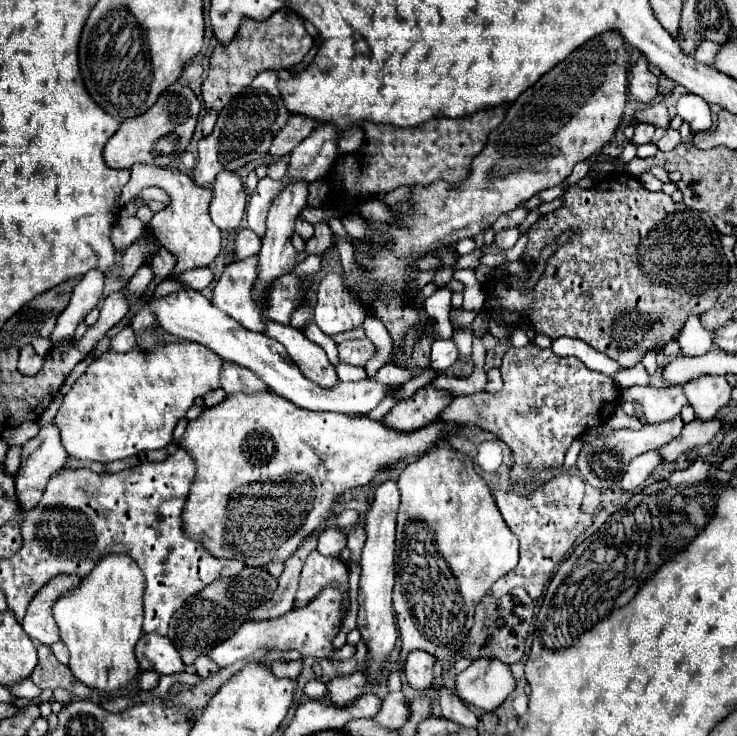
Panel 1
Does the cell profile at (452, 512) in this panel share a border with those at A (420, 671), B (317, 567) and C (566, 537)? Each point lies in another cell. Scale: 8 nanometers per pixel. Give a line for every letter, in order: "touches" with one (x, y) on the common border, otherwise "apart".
A: touches (423, 651)
B: apart
C: touches (511, 531)

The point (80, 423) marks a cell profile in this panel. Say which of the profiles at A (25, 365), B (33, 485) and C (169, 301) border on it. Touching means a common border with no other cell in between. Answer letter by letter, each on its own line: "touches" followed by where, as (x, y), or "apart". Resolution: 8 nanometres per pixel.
A: apart
B: touches (60, 438)
C: touches (205, 347)

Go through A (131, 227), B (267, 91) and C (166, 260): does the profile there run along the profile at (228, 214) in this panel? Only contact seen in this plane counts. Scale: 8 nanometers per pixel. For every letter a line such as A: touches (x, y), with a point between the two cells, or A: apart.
A: apart
B: touches (221, 171)
C: apart

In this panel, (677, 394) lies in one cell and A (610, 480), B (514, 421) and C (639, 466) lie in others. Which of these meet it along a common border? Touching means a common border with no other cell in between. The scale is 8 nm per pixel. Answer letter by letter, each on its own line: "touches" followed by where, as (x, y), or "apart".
A: touches (663, 421)
B: touches (618, 397)
C: apart

